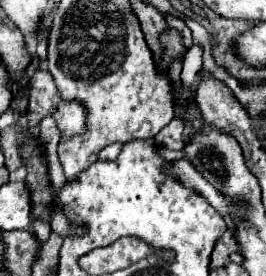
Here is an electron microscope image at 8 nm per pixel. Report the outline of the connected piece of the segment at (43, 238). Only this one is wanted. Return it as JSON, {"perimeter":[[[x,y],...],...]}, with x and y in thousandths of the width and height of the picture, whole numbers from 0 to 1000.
{"perimeter":[[[169,793],[120,797],[113,819],[102,826],[105,841],[135,848],[135,859],[150,877],[169,880],[192,848],[188,808]]]}

